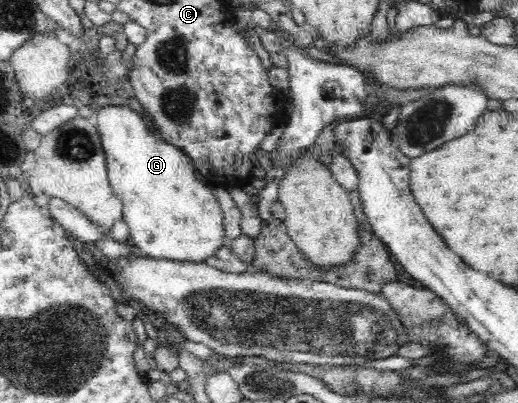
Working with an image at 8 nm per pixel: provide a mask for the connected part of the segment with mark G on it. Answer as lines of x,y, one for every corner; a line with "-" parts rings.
106,105
102,106
96,113
98,125
97,129
100,133
100,139
102,147
106,154
106,160
108,163
108,179
112,185
113,192
122,200
123,203
123,216
122,218
128,224
129,232
133,242
135,242
135,249
139,254
143,256
150,256
154,259
167,259
176,262
187,262
187,263
203,263
207,259
211,258
216,254
219,248
225,246
222,238
224,235
224,215
219,200
213,195
213,192
204,181
201,181
196,175
196,170
193,168
193,164
190,163
188,156
181,152
181,149
175,148
173,144
166,143
163,139
159,139
157,135
149,131
149,127
146,124
145,116
139,114
139,112
129,108
125,105

